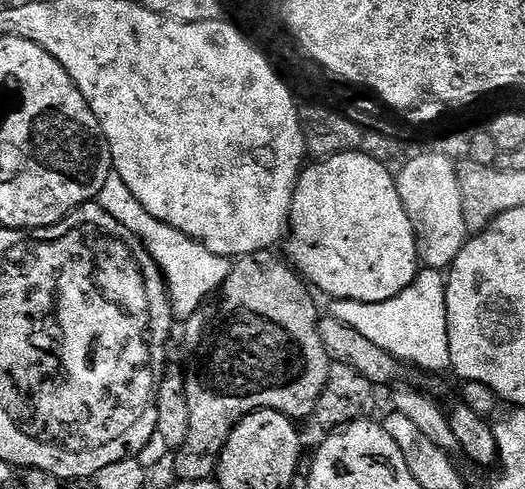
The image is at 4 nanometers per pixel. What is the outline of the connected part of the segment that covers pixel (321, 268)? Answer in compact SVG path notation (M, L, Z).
M355 152L353 154L337 154L331 158L323 158L315 161L315 166L307 165L298 178L298 186L294 189L292 200L292 212L290 213L290 225L288 227L288 243L290 242L289 261L295 270L319 295L327 294L330 300L341 300L347 304L384 304L392 300L404 288L408 288L414 282L414 278L420 272L418 249L416 248L416 236L412 228L412 220L408 220L408 212L400 200L398 183L395 175L382 162L377 162L370 152Z

